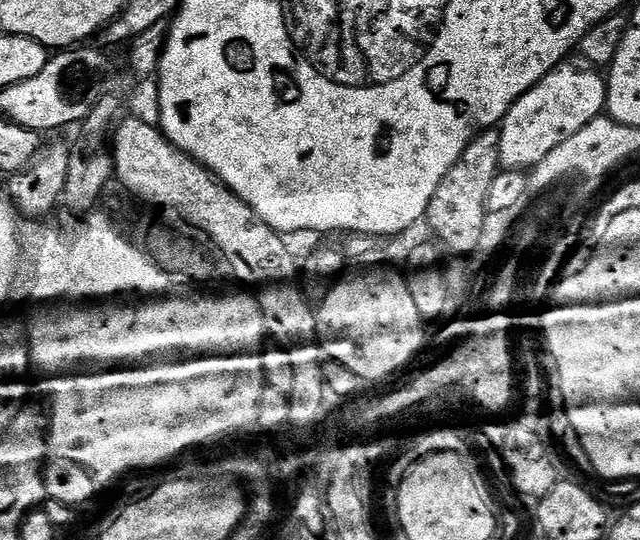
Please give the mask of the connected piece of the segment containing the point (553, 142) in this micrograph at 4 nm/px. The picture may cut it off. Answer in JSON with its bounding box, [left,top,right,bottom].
[499,65,608,171]

